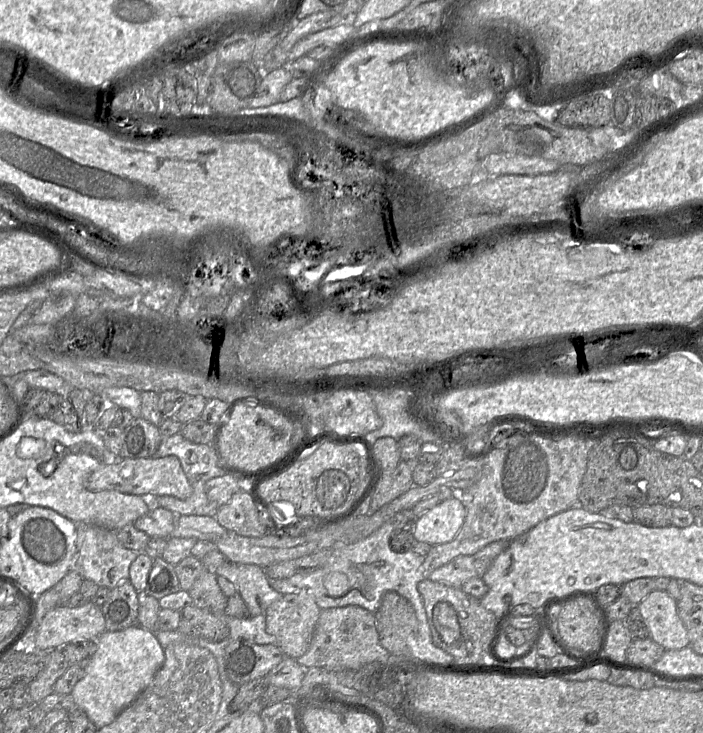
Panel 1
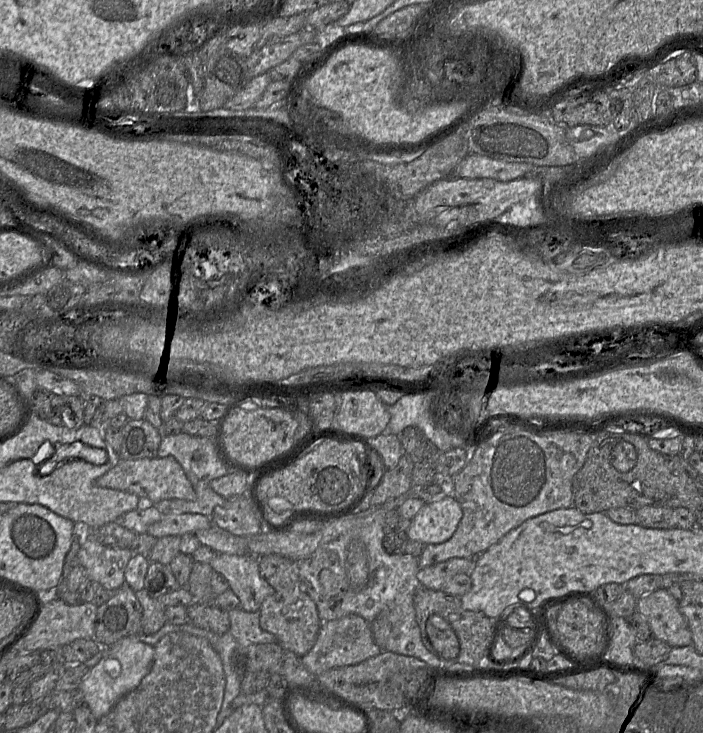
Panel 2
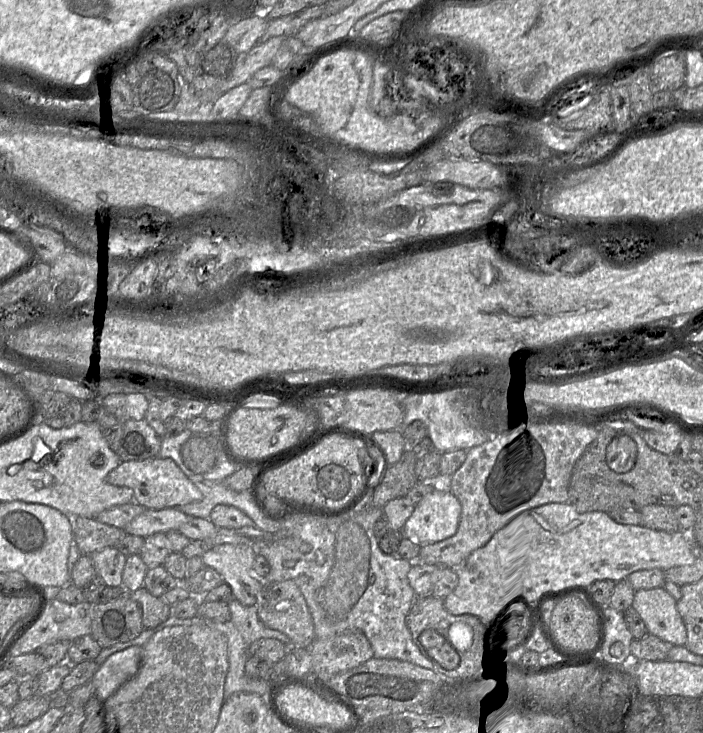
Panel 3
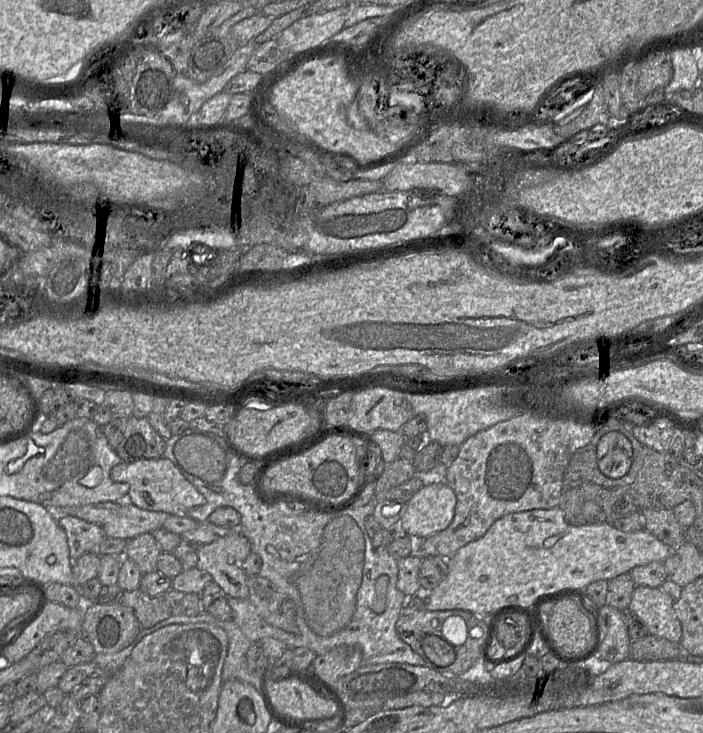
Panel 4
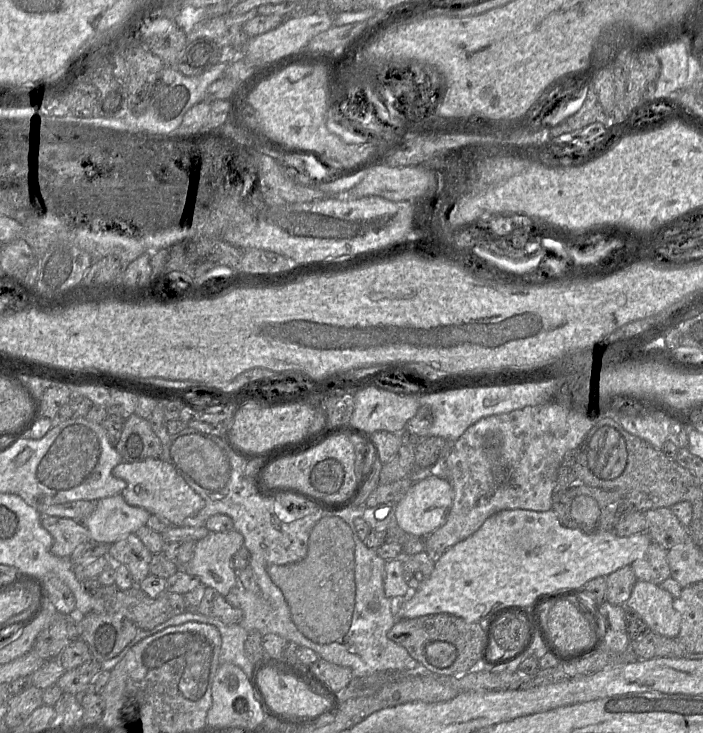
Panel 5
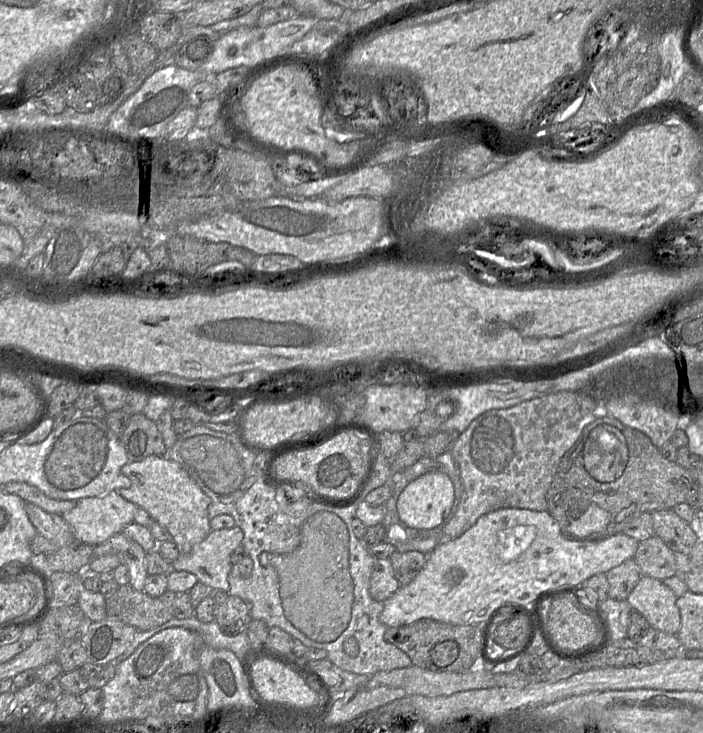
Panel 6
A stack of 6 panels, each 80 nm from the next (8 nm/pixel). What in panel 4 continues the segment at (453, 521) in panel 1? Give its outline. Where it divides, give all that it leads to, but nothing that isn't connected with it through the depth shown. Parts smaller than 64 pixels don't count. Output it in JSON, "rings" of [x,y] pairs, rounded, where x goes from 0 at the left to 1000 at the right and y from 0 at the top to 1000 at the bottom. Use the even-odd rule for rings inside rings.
{"rings":[[[634,658],[606,660],[578,685],[569,714],[582,733],[605,735],[640,716],[647,692],[647,671]]]}

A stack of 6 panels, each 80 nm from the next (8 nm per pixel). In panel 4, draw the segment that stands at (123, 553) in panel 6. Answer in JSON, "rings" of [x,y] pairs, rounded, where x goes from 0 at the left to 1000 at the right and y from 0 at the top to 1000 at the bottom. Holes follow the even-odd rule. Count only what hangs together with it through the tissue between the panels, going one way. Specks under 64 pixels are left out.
{"rings":[[[203,727],[181,738],[176,760],[189,764],[202,783],[208,783],[223,778],[223,764],[229,754],[218,730]]]}

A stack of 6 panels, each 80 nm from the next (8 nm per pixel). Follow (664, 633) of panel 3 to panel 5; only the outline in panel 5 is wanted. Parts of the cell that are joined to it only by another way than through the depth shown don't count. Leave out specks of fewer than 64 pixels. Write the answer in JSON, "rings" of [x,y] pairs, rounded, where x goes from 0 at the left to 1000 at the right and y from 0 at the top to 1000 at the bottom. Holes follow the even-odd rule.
{"rings":[[[908,791],[889,828],[902,832],[919,850],[923,861],[963,870],[969,858],[969,840],[959,829],[959,817],[937,797]]]}

